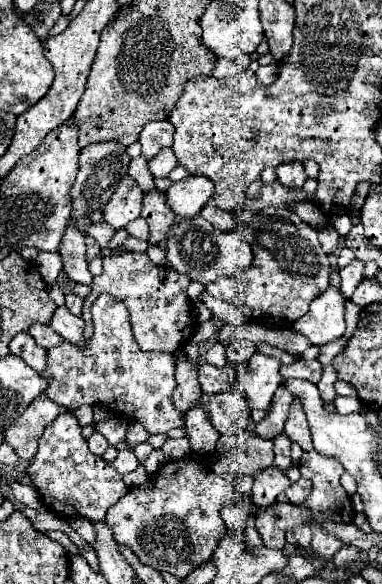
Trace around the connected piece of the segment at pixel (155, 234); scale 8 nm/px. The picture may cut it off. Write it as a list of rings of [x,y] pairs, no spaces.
[[[145,192],[143,194],[143,208],[141,208],[141,218],[149,224],[149,244],[161,244],[165,240],[169,226],[173,224],[173,210],[167,208],[163,192]]]

